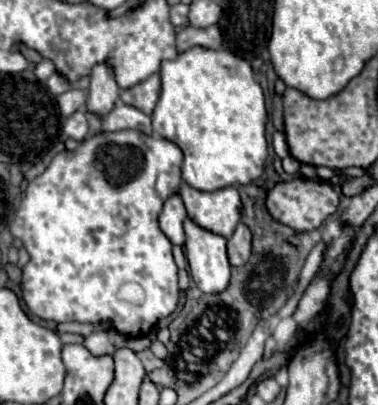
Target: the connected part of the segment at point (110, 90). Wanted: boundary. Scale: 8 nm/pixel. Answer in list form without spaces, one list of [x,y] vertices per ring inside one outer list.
[[[104,64],[94,66],[90,74],[86,110],[96,114],[98,118],[104,118],[114,108],[118,94],[120,94],[120,88],[116,86],[116,80],[112,78],[112,70],[108,70],[108,66]]]

